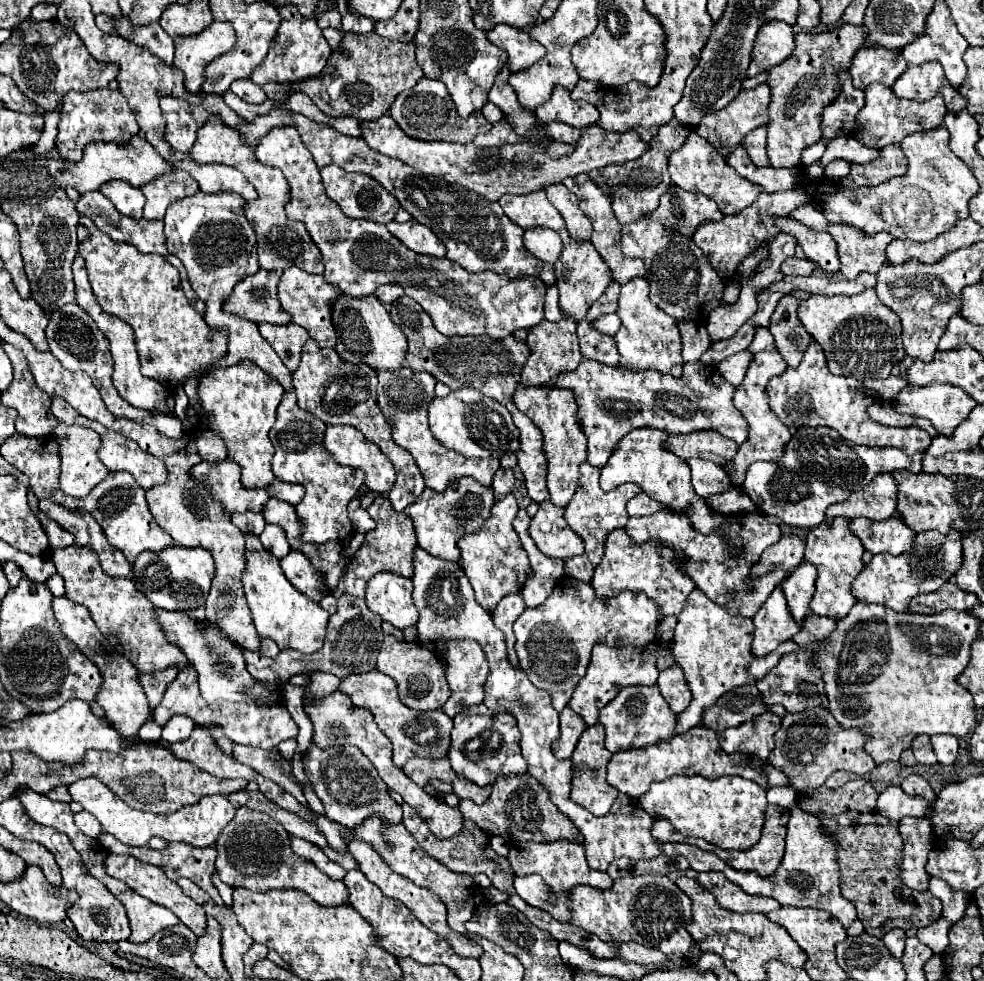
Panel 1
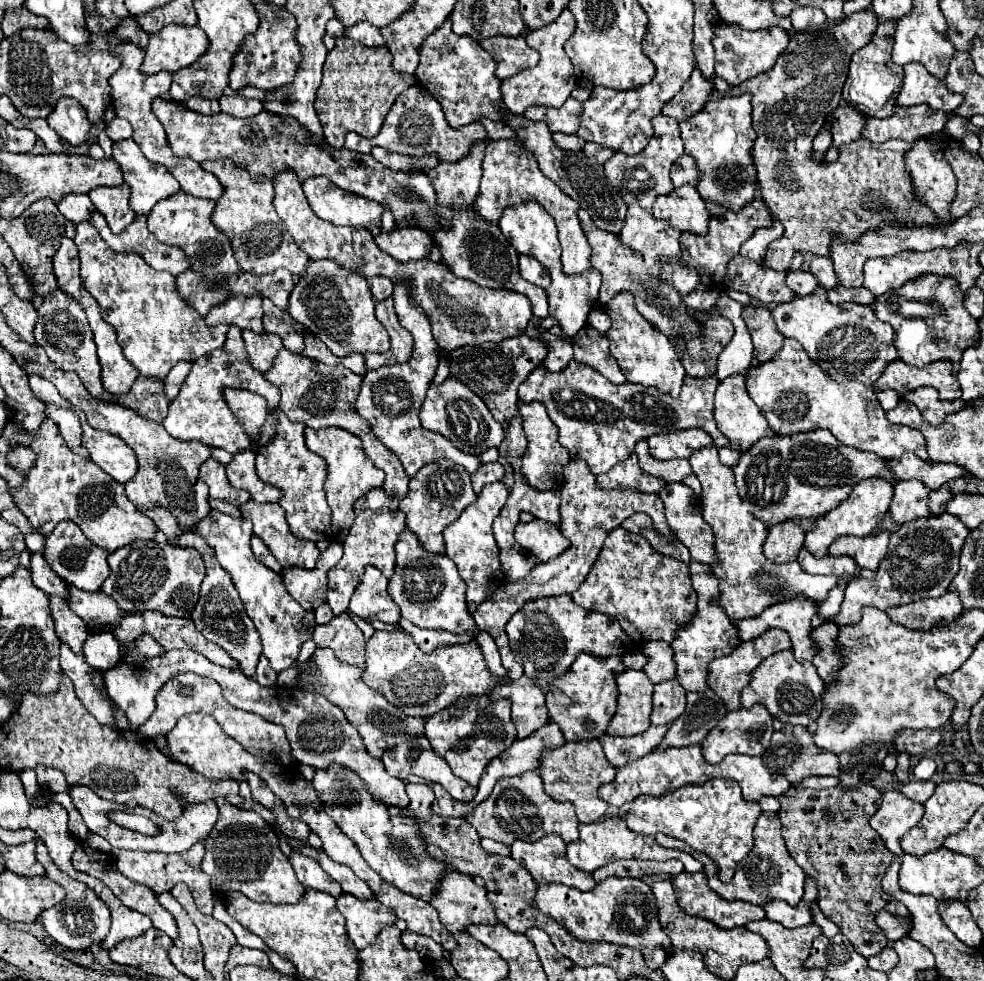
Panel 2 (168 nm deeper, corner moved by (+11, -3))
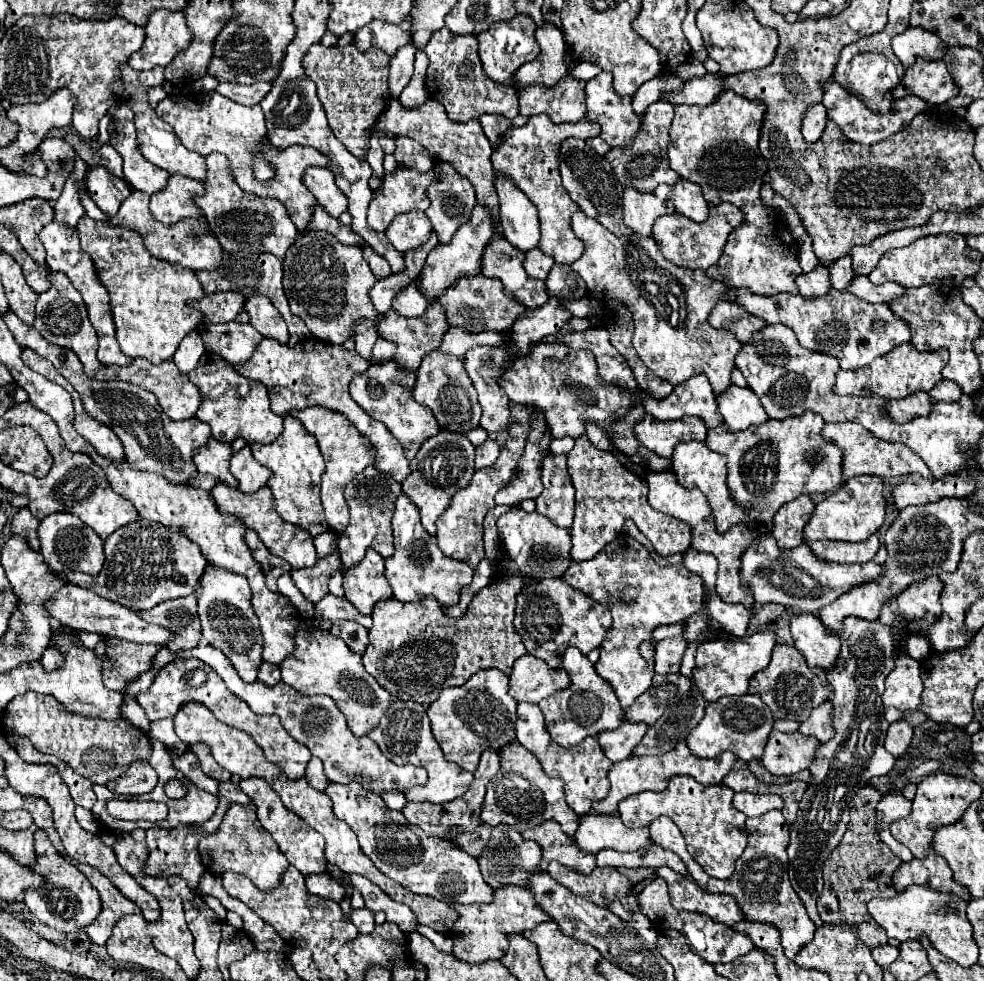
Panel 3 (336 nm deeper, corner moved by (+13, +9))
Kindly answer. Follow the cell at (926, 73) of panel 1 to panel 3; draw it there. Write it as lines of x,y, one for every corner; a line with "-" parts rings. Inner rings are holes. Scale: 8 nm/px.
917,59
905,71
901,83
893,91
893,97
899,99
905,95
917,95
929,105
941,105
955,97
957,91
959,87
955,87
943,61

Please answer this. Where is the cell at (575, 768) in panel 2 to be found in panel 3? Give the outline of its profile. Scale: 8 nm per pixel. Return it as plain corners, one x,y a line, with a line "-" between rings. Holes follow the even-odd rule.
519,703
517,741
537,757
537,761
541,763
543,771
549,777
559,777
565,783
565,799
575,813
579,813
579,815
589,813
593,801
599,801
609,793
607,771
611,769
613,763
607,759
607,755
603,755
603,749
599,749
599,743
595,737
587,737
583,743
579,743
571,749
555,745
545,729
545,723
541,721
541,709
533,703

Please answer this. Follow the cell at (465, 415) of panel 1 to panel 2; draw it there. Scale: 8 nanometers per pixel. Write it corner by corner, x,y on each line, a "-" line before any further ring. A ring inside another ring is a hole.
447,377
441,385
429,385
427,397
421,405
419,419
425,429
441,433
461,451
469,451
475,455
483,453
489,447
497,447
503,439
503,427
491,417
483,399
477,397
469,387
465,387
455,377

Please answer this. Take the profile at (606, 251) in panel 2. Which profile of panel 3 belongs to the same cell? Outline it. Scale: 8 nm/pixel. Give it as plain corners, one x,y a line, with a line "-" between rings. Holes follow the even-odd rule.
575,211
571,217
571,227
575,235
585,243
585,253
581,259
577,259
571,267
579,277
587,283
587,289
595,299
619,299
623,301
635,317
635,343
641,361
661,379
667,379
673,385
683,383
685,379
705,373
713,385
713,391
723,391
731,383
731,369
735,365
735,355
741,351
741,343
731,335
731,331
715,329
711,327
709,313
711,309
721,301
719,295
723,291
735,291
725,283
713,281
705,275
705,271
691,271
679,265
673,265
671,261
663,259
657,243
651,237
631,235
631,237
617,237
611,231
607,231
599,221
587,217
583,211

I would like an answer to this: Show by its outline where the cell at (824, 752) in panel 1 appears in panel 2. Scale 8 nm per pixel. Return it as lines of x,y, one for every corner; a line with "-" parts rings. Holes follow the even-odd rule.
785,727
781,731
775,731
771,745
763,755
763,763
771,773
779,773
779,775
787,777
787,781
791,785
795,785
801,779
811,777
811,775
835,775
835,777
839,775
837,755
829,753
829,751
821,751
813,743
813,735
805,727

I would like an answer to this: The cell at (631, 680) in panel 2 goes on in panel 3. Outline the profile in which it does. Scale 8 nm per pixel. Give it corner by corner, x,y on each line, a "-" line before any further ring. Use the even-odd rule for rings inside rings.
619,533
617,539
605,545
603,551
599,551
593,559
571,563
563,579
571,587
581,589
585,595
607,607
613,615
613,625
607,631
605,641
601,643
601,657
595,663
595,669
605,681
613,685
625,711
627,705
635,703
635,699
643,695
643,691
647,691
655,675
653,663
647,663
639,655
637,645
649,639
655,627
679,623
699,611
703,603
703,583
695,573
687,571
683,563
667,567
657,565
651,559
651,553
627,533
-
623,581
627,581
627,587
631,587
631,591
635,591
635,599
631,599
631,603
623,603
617,595
611,595
611,587

